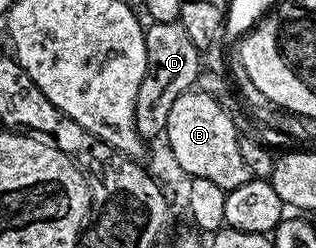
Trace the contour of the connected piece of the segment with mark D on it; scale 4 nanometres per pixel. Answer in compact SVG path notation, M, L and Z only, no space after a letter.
M151 23L145 31L145 49L147 50L147 72L141 81L141 89L137 89L137 105L135 106L135 128L144 141L151 141L164 134L169 125L169 109L173 109L173 101L187 91L192 90L199 82L199 55L201 49L193 45L189 33L185 33L182 23Z

